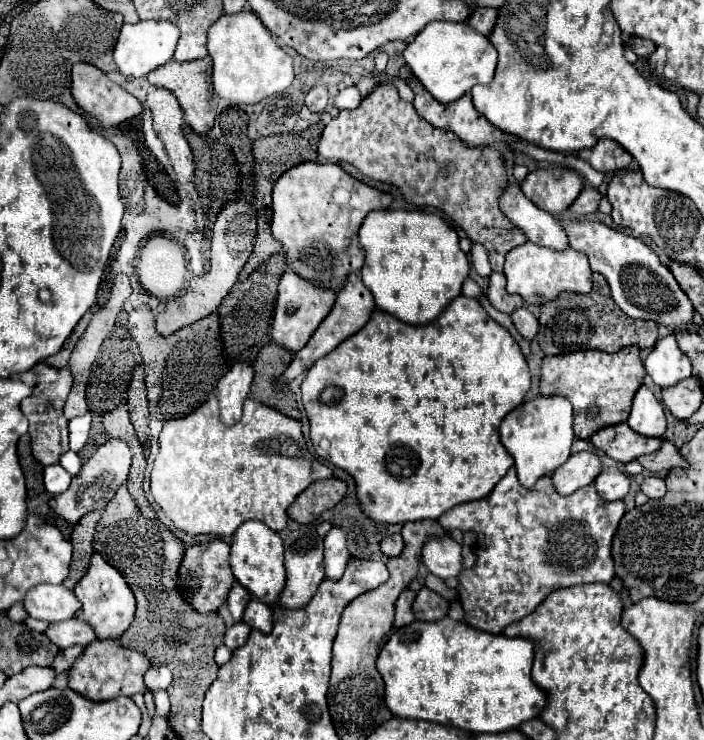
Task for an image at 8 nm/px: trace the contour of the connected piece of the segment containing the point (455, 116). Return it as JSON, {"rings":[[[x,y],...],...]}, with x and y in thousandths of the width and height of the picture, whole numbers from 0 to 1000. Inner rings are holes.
{"rings":[[[584,107],[584,109],[581,109],[581,118],[584,118],[587,126],[589,126],[587,142],[589,142],[592,153],[595,153],[604,164],[609,164],[615,172],[626,172],[626,174],[635,174],[635,177],[646,180],[646,182],[649,182],[658,193],[663,193],[666,199],[695,199],[695,196],[703,196],[703,193],[720,193],[720,196],[723,196],[723,193],[737,191],[734,185],[729,185],[729,182],[723,182],[723,180],[714,180],[714,177],[709,177],[706,172],[700,172],[700,169],[672,145],[666,126],[661,126],[661,131],[655,131],[655,136],[646,136],[643,142],[626,142],[621,134],[612,131],[612,126],[607,126],[604,120],[598,120],[598,112],[595,112],[592,107]]]}

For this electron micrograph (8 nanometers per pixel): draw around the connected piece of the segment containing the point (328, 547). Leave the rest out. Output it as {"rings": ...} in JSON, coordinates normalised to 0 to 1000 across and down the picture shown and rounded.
{"rings":[[[470,712],[462,723],[462,780],[482,782],[496,758],[493,720],[484,712]]]}

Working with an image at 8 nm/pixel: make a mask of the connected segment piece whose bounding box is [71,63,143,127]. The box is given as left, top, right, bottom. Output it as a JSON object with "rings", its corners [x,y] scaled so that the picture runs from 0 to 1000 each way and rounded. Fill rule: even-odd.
{"rings":[[[109,85],[104,88],[104,104],[101,104],[101,126],[107,131],[107,136],[112,139],[112,145],[118,150],[124,150],[126,155],[138,158],[146,172],[163,172],[180,161],[195,158],[203,150],[203,142],[197,139],[197,134],[192,134],[189,128],[183,128],[172,115],[166,115],[163,109],[158,109],[146,96],[141,96],[138,91],[126,88],[126,85]]]}

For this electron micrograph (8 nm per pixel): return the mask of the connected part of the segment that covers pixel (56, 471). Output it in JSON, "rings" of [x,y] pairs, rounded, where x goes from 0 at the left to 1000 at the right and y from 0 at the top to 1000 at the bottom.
{"rings":[[[81,626],[81,628],[67,628],[64,631],[64,661],[75,669],[89,666],[101,653],[101,642]]]}

